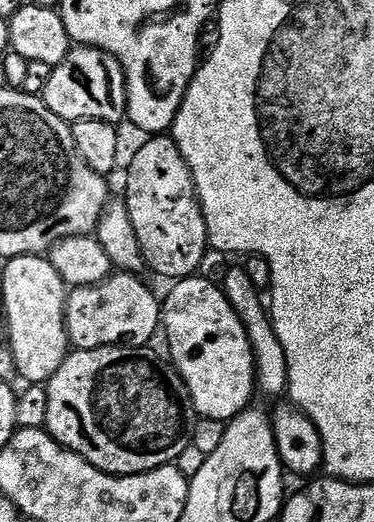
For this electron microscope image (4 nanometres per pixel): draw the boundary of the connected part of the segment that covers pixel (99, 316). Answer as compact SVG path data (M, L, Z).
M116 272L103 282L75 287L67 295L64 307L69 343L78 350L103 346L147 347L147 342L162 326L162 302L142 279L134 274Z

